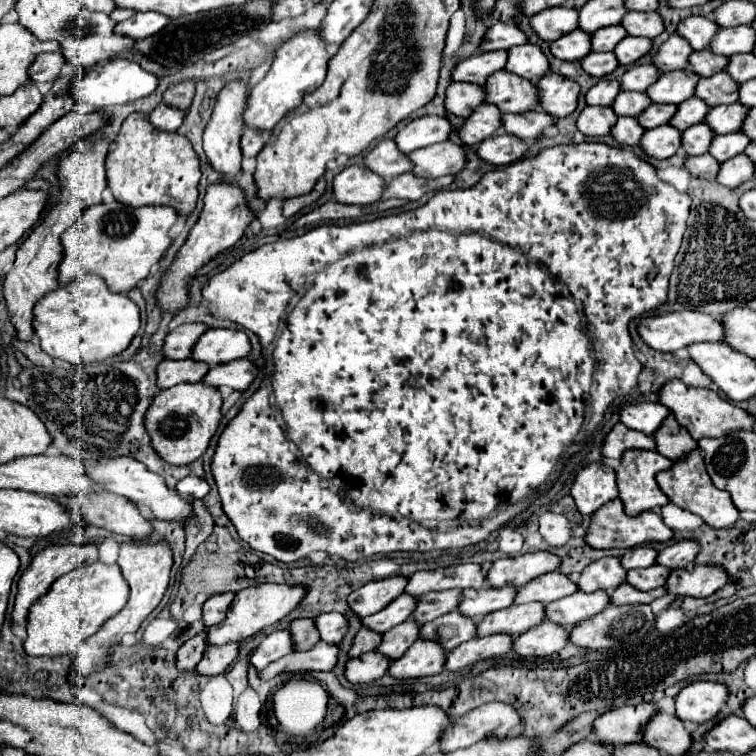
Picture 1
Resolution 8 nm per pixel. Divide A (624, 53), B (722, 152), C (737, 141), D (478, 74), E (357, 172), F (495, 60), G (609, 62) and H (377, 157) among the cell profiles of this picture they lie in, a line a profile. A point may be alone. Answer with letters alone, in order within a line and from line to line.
A
B C
D F
E
G
H

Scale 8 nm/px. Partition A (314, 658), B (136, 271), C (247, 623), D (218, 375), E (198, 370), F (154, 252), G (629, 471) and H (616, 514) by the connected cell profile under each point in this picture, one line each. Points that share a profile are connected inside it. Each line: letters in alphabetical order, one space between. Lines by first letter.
A
B F
C
D
E
G
H

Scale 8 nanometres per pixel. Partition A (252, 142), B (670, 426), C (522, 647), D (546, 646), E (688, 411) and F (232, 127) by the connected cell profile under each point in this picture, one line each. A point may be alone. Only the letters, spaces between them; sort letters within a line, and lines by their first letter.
A
B
C D
E
F

